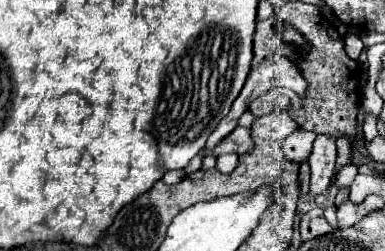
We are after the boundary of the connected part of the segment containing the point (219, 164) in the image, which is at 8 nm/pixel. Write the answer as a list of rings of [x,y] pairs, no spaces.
[[[222,154],[222,156],[218,156],[218,160],[216,160],[216,168],[218,168],[220,172],[228,174],[228,172],[232,172],[232,170],[236,168],[236,162],[238,162],[238,156],[236,156],[236,154]]]

